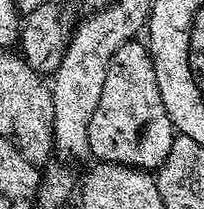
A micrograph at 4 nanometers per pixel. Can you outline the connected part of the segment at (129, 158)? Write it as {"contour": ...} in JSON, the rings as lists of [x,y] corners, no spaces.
{"contour":[[[139,42],[121,45],[121,49],[113,53],[113,61],[109,61],[101,101],[97,105],[97,113],[93,113],[89,121],[89,149],[98,162],[120,163],[154,172],[165,161],[165,157],[169,157],[169,145],[173,145],[177,132],[165,109],[165,101],[161,101],[161,89],[157,89],[157,73],[148,44]]]}

